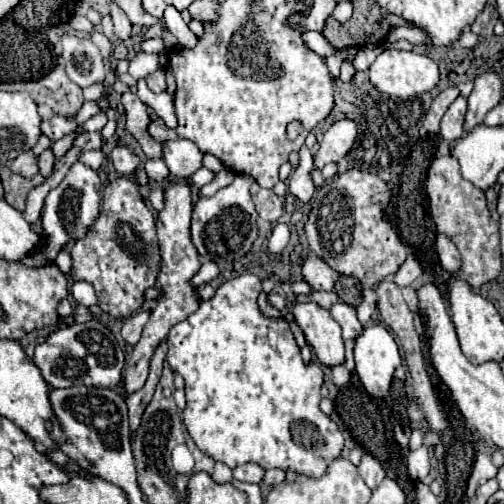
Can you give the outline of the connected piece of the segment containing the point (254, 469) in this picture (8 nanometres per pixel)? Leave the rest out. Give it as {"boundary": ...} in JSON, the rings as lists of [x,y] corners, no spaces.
{"boundary":[[[244,463],[234,469],[234,479],[248,481],[248,483],[260,483],[264,477],[264,469],[258,463]]]}

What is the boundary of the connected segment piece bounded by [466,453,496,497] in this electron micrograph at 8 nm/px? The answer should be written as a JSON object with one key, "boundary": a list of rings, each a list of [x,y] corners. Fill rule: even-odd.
{"boundary":[[[478,453],[476,455],[476,461],[474,461],[474,469],[472,469],[472,475],[468,479],[468,489],[466,489],[466,497],[472,497],[472,493],[476,491],[478,485],[486,483],[490,477],[496,475],[496,467],[494,463],[490,461],[490,455],[486,453]]]}

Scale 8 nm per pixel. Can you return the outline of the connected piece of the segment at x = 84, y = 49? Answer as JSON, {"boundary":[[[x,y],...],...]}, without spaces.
{"boundary":[[[72,33],[62,35],[62,59],[70,81],[78,87],[104,81],[104,63],[98,47],[88,39]]]}

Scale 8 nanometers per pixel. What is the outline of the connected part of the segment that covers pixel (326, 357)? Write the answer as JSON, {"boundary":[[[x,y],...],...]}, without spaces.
{"boundary":[[[314,301],[296,303],[294,305],[294,319],[306,335],[308,345],[312,347],[316,359],[326,365],[334,367],[344,363],[344,341],[340,325],[332,319],[330,311],[320,307]]]}

